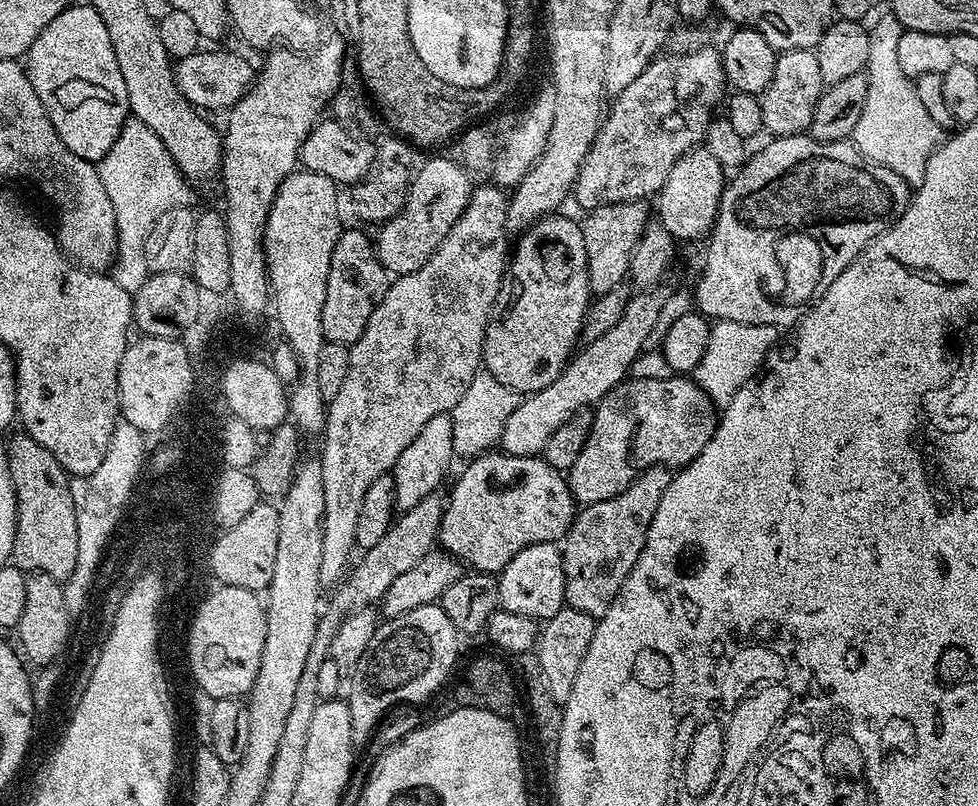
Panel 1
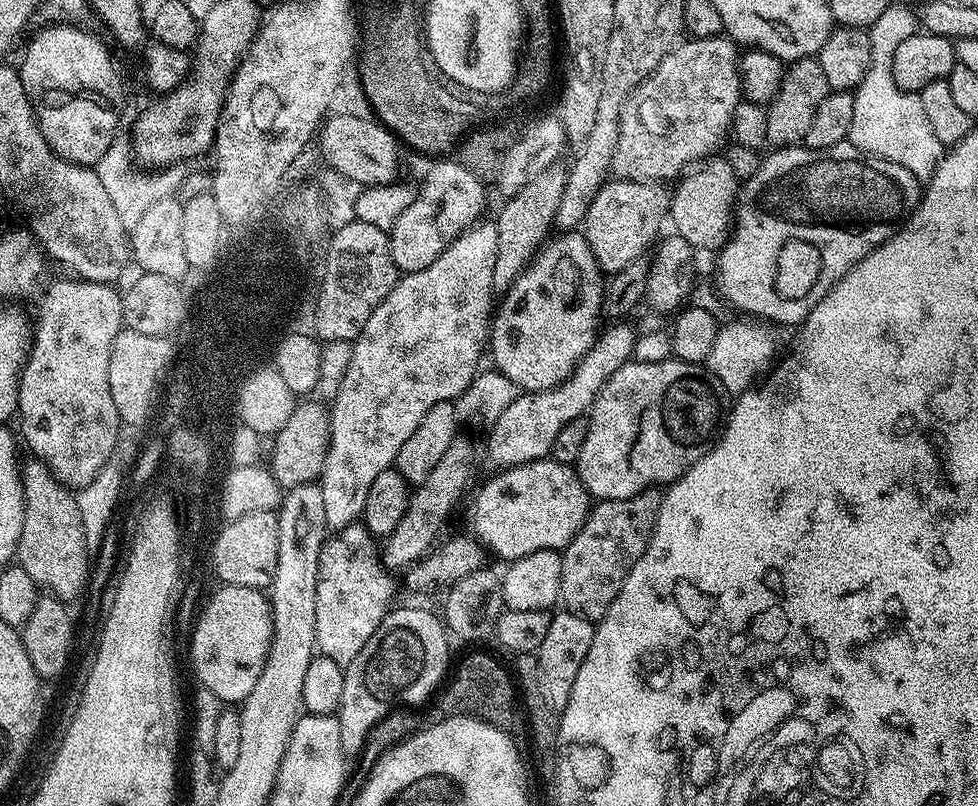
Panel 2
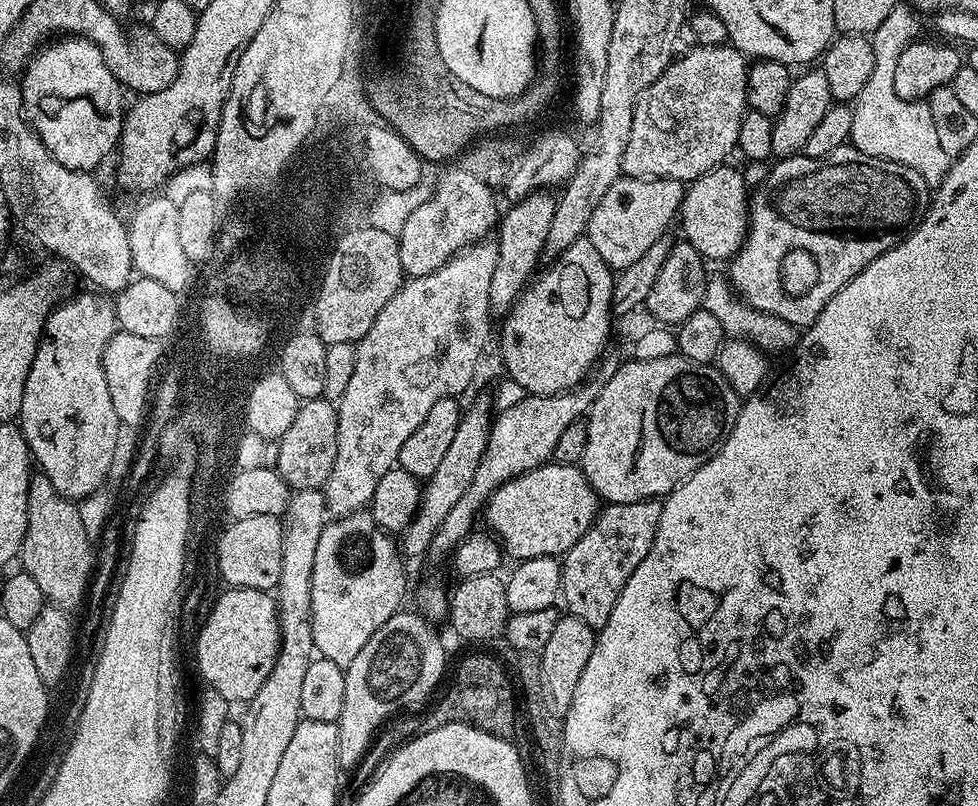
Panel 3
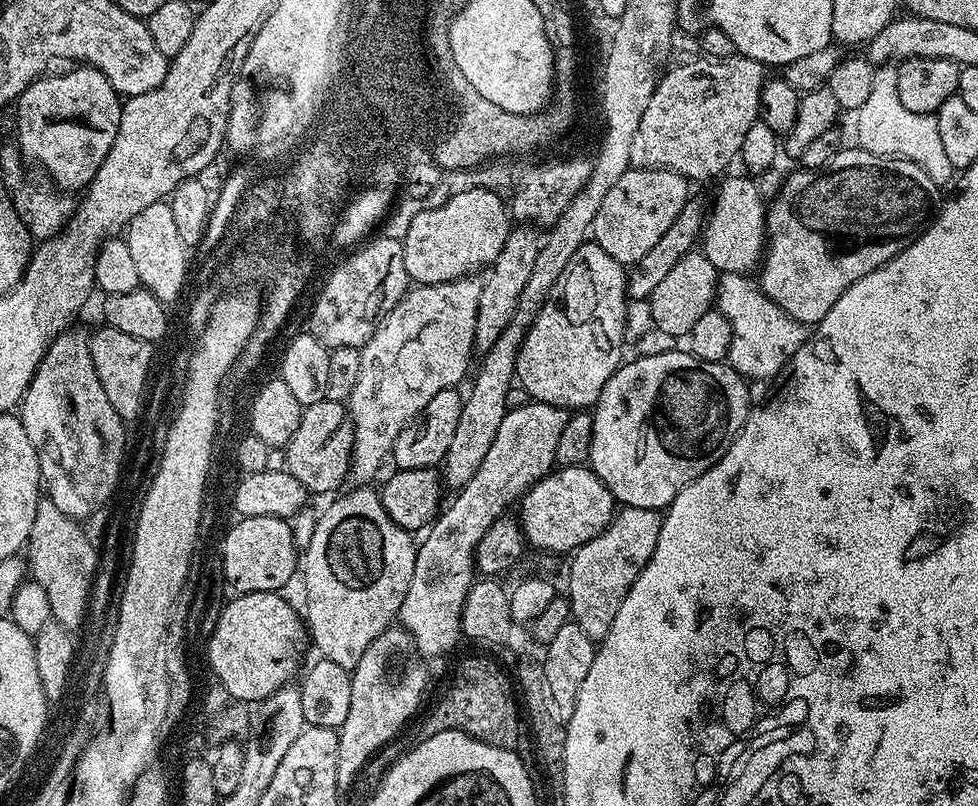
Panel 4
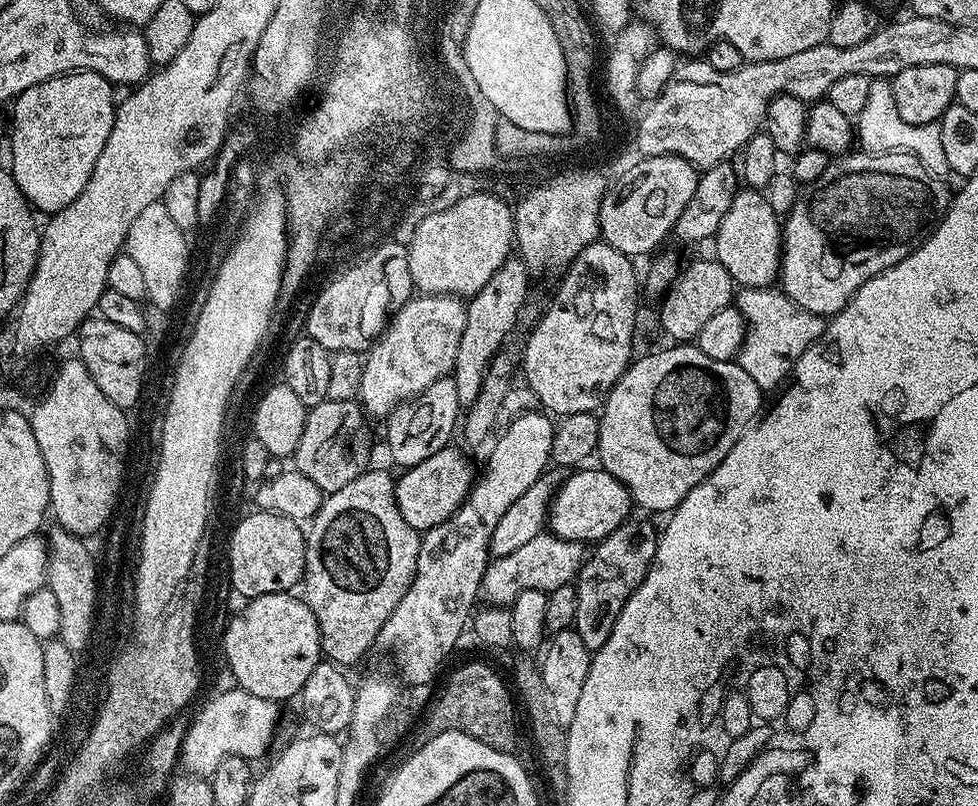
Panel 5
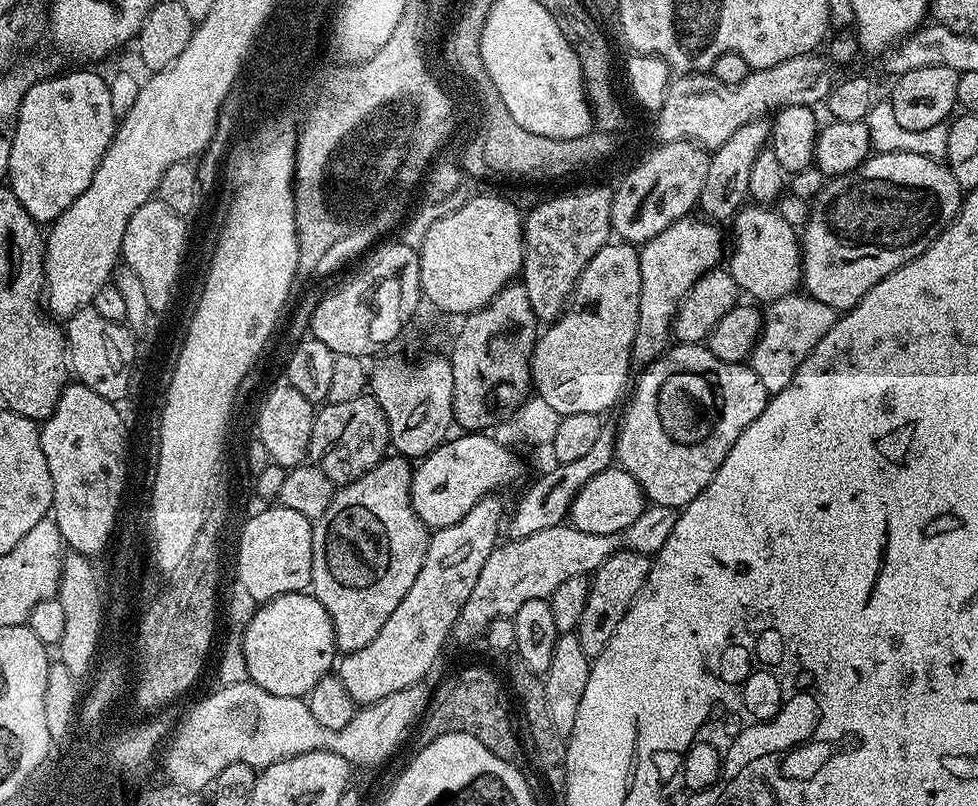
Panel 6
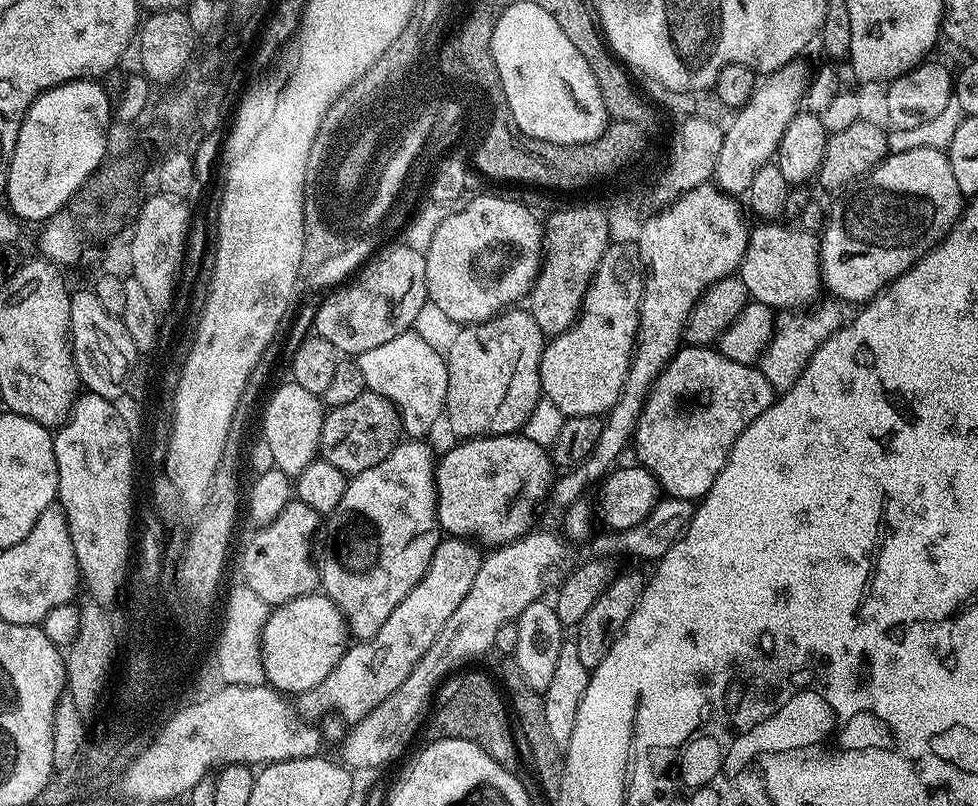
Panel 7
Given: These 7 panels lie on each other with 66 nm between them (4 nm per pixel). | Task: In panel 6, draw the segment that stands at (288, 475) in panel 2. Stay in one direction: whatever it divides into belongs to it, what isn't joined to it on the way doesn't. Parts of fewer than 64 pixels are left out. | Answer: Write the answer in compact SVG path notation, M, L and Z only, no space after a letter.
M365 394L350 402L325 403L317 411L310 430L307 459L320 468L333 485L343 486L362 478L362 474L379 464L389 448L386 414L375 396Z

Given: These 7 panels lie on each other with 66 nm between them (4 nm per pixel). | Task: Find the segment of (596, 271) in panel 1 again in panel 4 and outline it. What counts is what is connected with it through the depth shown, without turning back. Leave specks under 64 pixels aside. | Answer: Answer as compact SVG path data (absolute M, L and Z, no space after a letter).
M629 167L622 178L610 186L606 198L602 198L602 206L598 206L598 214L594 214L591 239L602 246L614 262L625 266L637 264L642 254L646 254L646 250L650 250L650 246L670 230L682 206L688 204L688 187L688 177L671 172L669 168Z

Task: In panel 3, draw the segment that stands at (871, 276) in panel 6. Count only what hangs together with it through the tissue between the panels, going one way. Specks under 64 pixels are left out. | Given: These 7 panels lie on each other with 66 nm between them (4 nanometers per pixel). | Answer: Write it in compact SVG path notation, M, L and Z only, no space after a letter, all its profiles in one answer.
M851 146L834 150L817 160L801 154L777 159L775 163L776 165L772 169L767 169L766 175L755 185L754 191L751 193L748 201L748 237L744 240L743 247L730 261L730 267L732 267L730 281L735 295L750 307L767 315L777 316L792 325L807 326L816 321L818 314L822 314L826 302L830 302L830 298L834 298L834 294L838 294L838 290L842 290L842 286L846 286L846 282L850 282L859 272L866 270L866 266L870 266L870 262L874 262L874 258L886 254L886 250L890 250L895 244L900 243L923 220L932 203L933 193L929 189L926 178L922 178L922 174L918 174L918 170L910 170L910 166L902 166L898 162L867 156L862 154L862 150Z

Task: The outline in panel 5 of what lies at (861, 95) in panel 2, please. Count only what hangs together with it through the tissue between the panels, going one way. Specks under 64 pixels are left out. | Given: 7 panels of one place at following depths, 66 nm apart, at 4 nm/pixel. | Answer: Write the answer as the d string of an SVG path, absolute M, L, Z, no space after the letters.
M880 78L873 83L870 90L870 98L866 98L866 106L862 106L858 119L854 124L854 132L858 137L858 144L863 151L870 153L878 152L905 152L914 158L918 158L918 162L922 162L922 166L926 166L926 170L931 176L944 178L949 175L948 164L945 155L945 149L942 147L942 134L940 133L939 123L934 124L911 124L902 118L902 114L898 114L898 106L894 106L894 94L892 93L892 85L887 79Z

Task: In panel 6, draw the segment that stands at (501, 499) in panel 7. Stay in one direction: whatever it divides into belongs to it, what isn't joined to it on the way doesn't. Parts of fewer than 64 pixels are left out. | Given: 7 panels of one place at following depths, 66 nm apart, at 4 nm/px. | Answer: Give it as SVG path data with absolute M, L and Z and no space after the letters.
M459 434L445 439L444 443L423 457L412 473L412 505L421 522L430 530L454 526L484 496L497 493L508 482L514 481L522 472L522 464L513 449L495 440L492 434Z

